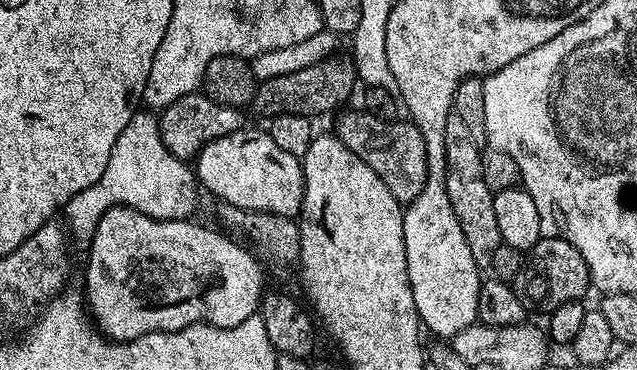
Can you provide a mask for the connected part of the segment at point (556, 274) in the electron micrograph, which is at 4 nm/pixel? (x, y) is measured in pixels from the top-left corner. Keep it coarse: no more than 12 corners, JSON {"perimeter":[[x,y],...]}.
{"perimeter":[[543,237],[512,284],[527,312],[591,290],[580,249]]}

